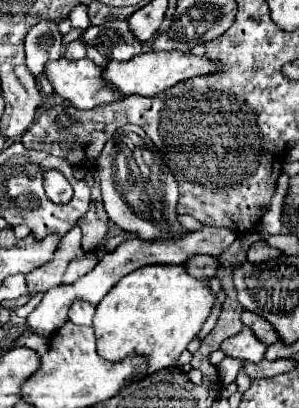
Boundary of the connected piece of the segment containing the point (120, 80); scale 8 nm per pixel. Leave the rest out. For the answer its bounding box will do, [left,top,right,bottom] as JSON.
[103,51,221,97]

